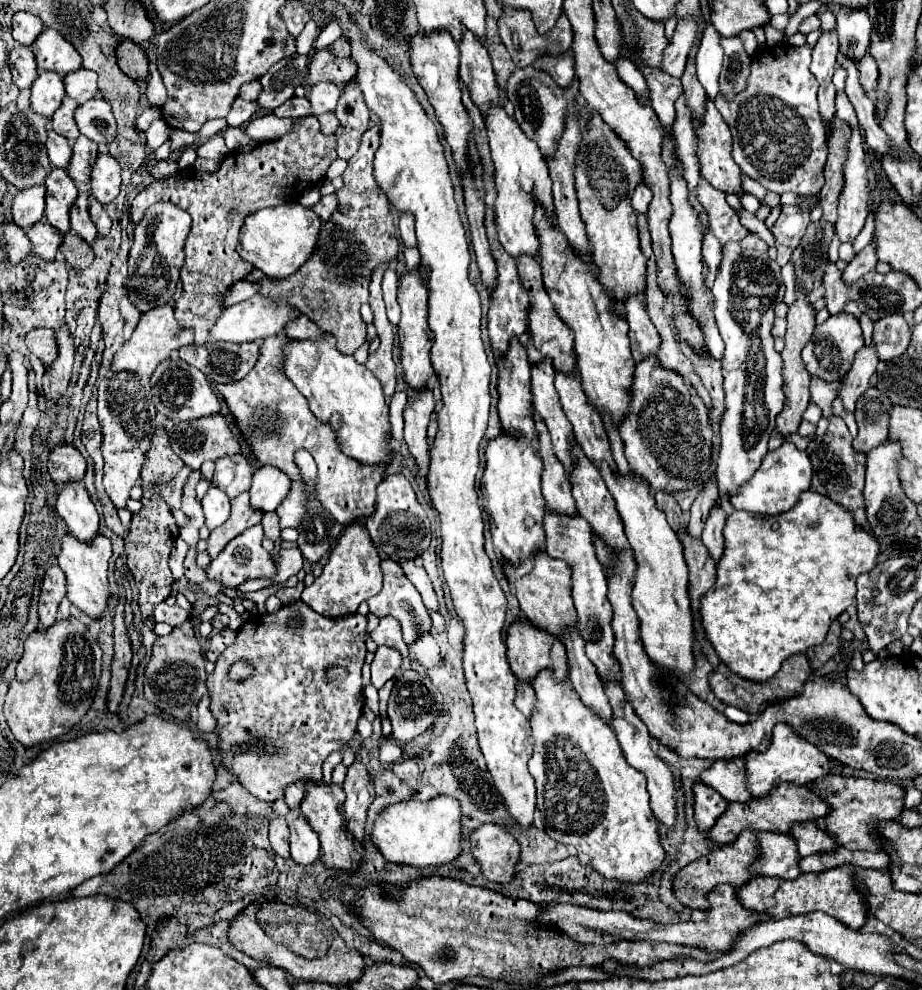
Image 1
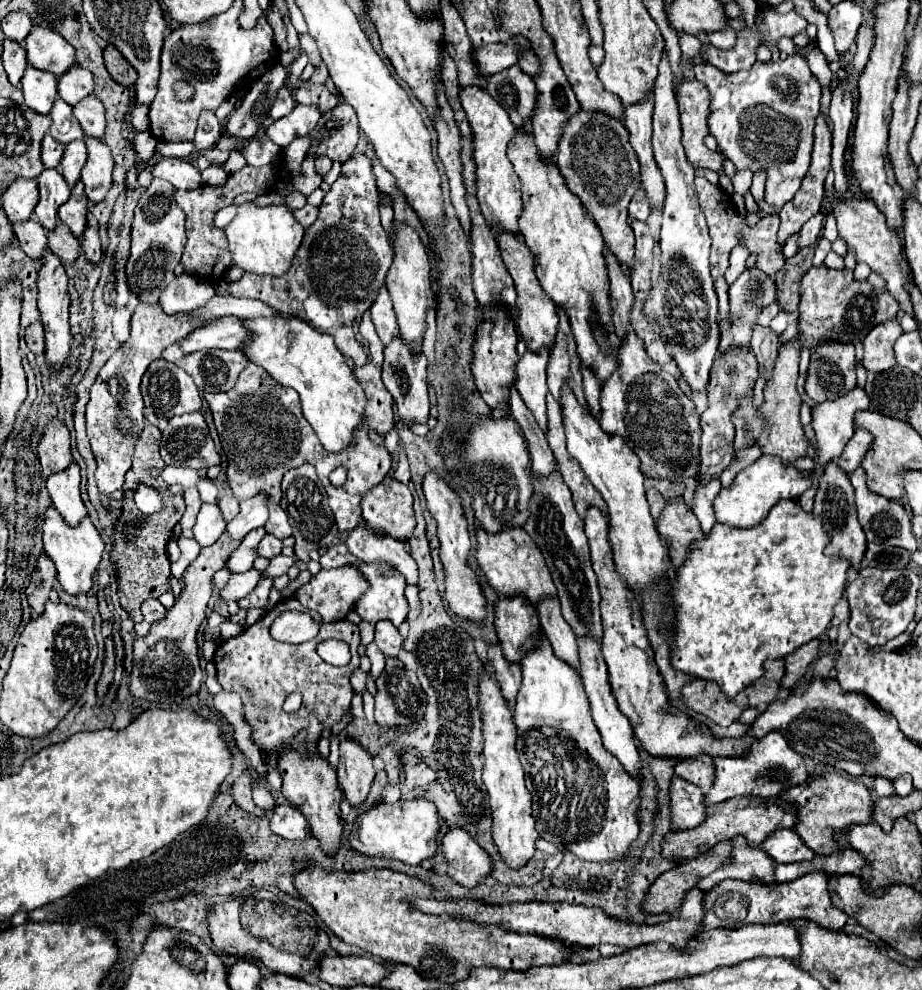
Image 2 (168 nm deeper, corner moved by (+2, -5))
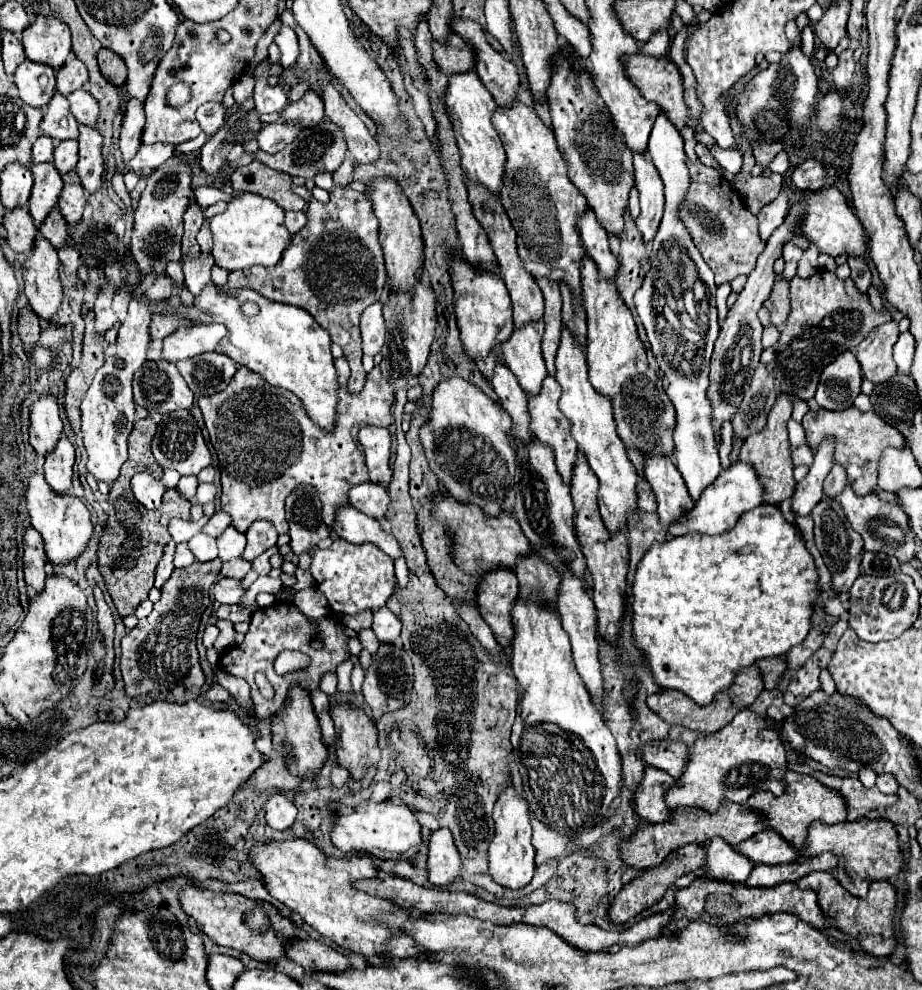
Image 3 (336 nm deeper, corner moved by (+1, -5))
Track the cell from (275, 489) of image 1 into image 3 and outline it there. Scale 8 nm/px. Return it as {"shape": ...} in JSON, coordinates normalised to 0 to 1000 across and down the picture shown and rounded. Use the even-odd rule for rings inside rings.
{"shape":[[[247,531],[243,535],[243,539],[236,543],[236,566],[247,568],[254,564],[260,564],[265,549],[267,549],[267,541],[262,537],[254,535],[252,531]]]}

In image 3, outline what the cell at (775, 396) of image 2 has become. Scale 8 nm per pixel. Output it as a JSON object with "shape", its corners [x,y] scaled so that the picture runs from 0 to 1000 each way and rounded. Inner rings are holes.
{"shape":[[[846,398],[837,416],[833,418],[833,428],[824,438],[818,438],[813,442],[809,442],[807,451],[803,453],[803,467],[809,467],[813,471],[820,473],[824,485],[826,485],[826,493],[829,493],[829,509],[839,509],[844,511],[848,505],[857,503],[861,499],[861,469],[859,469],[859,461],[857,461],[857,446],[855,446],[855,434],[852,434],[852,426],[857,424],[859,418],[859,404],[855,402],[855,398]]]}

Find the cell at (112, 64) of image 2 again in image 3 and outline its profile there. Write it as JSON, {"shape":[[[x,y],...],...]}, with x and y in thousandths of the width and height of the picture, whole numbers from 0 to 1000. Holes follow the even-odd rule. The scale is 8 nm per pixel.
{"shape":[[[108,48],[106,51],[106,67],[108,67],[108,73],[111,77],[124,85],[124,87],[132,87],[137,83],[137,65],[132,63],[132,59],[128,55],[124,55],[121,51],[117,48]]]}

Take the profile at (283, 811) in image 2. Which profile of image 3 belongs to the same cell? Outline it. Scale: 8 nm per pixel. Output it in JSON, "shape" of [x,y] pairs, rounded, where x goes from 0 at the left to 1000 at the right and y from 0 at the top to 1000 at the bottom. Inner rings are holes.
{"shape":[[[295,802],[286,818],[289,830],[297,838],[312,838],[321,828],[321,814],[312,802]]]}

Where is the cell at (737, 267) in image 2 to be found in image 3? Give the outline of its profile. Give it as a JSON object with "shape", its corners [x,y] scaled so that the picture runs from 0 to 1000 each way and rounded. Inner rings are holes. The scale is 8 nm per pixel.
{"shape":[[[783,287],[777,291],[777,309],[779,309],[779,323],[781,325],[787,321],[787,315],[790,315],[790,311],[787,311],[790,297],[792,297],[792,287],[787,287],[787,289]]]}

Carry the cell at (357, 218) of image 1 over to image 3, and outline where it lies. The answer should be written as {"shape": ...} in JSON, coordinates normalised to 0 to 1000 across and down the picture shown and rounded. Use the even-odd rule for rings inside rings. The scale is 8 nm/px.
{"shape":[[[362,190],[356,206],[347,206],[345,202],[334,204],[332,220],[332,228],[317,238],[315,248],[297,271],[275,269],[271,273],[254,273],[247,279],[245,291],[273,291],[291,303],[317,307],[336,315],[336,319],[358,335],[360,345],[373,354],[382,374],[377,396],[388,398],[397,384],[390,366],[390,319],[395,311],[412,303],[419,287],[416,259],[410,244],[410,222],[395,196],[373,190]]]}

